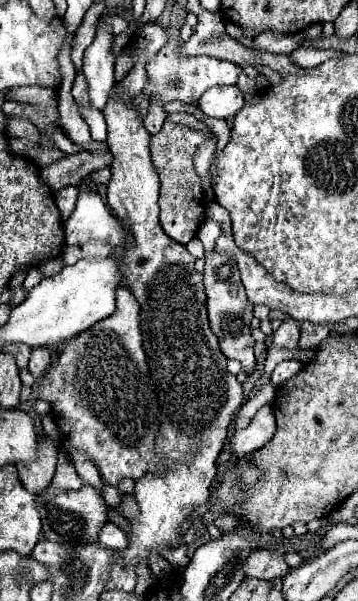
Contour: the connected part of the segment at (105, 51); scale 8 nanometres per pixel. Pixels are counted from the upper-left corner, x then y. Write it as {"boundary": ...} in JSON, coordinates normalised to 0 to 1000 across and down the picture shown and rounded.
{"boundary":[[[282,43],[260,73],[232,90],[232,123],[249,140],[249,163],[265,180],[288,180],[321,140],[321,93],[316,57],[304,43]]]}

